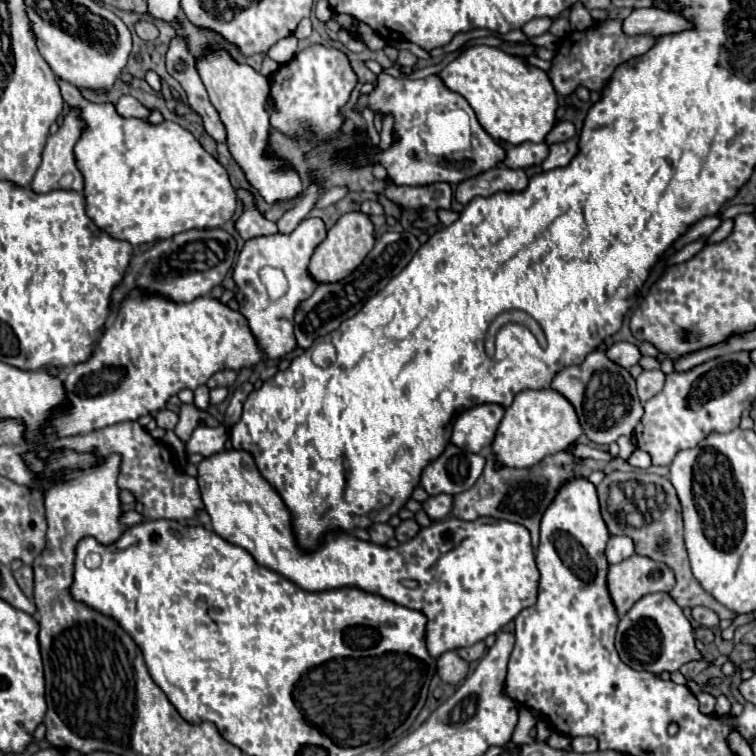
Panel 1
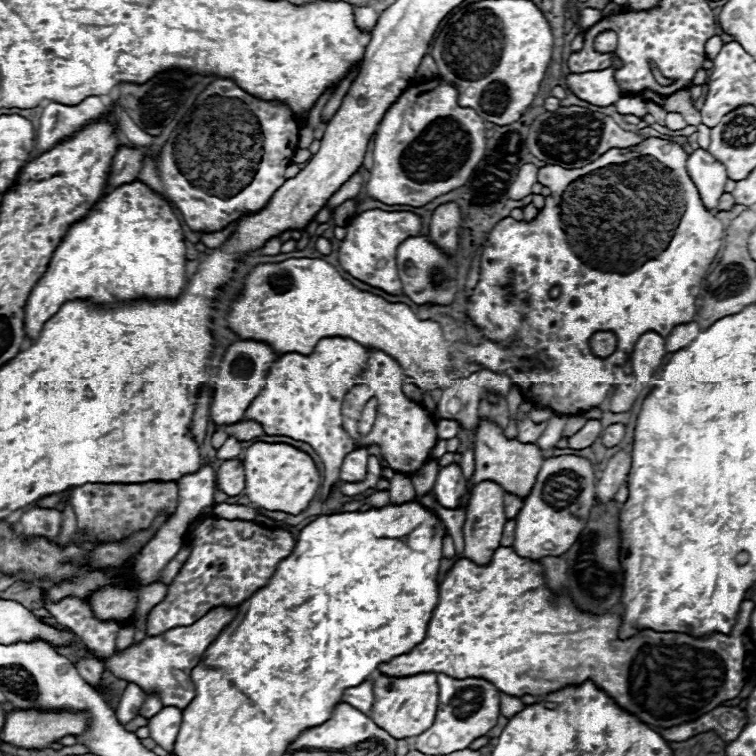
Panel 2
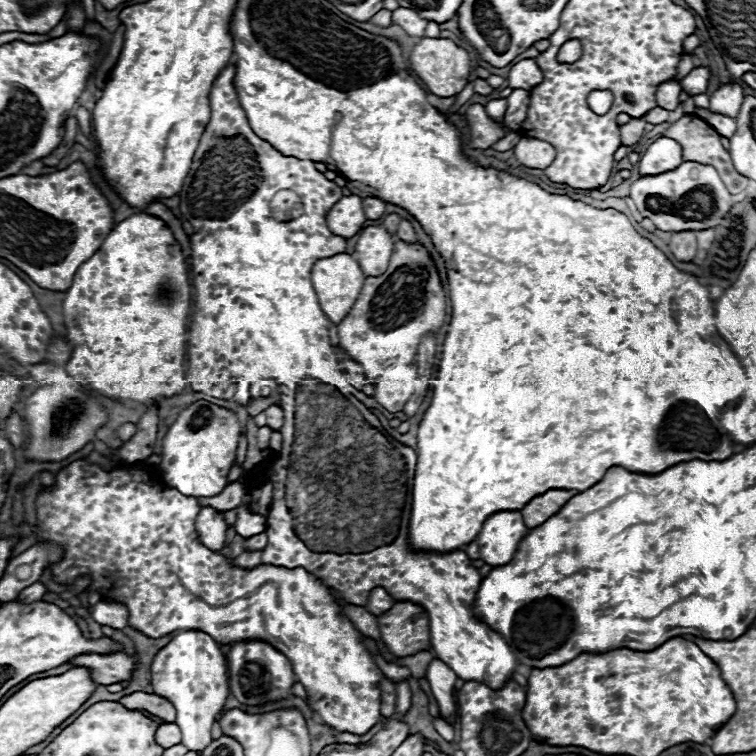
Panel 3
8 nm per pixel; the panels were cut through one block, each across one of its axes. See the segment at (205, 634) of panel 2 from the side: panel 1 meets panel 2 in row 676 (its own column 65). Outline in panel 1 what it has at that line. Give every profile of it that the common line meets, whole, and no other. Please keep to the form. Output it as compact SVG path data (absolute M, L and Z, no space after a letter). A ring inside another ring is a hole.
M78 110L64 118L64 124L56 134L52 134L42 152L42 164L30 184L36 192L52 192L52 190L74 190L82 192L84 180L74 162L74 144L78 142L84 130L84 122L78 118Z

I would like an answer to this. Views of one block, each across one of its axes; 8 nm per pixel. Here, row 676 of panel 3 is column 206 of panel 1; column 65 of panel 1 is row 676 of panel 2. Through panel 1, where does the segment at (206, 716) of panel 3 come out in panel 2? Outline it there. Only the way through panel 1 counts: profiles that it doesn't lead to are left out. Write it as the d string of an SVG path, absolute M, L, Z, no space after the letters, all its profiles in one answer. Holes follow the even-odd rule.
M86 656L86 658L80 658L76 662L76 668L78 668L78 674L88 682L88 684L98 684L100 678L102 678L102 662L96 660L94 656Z

